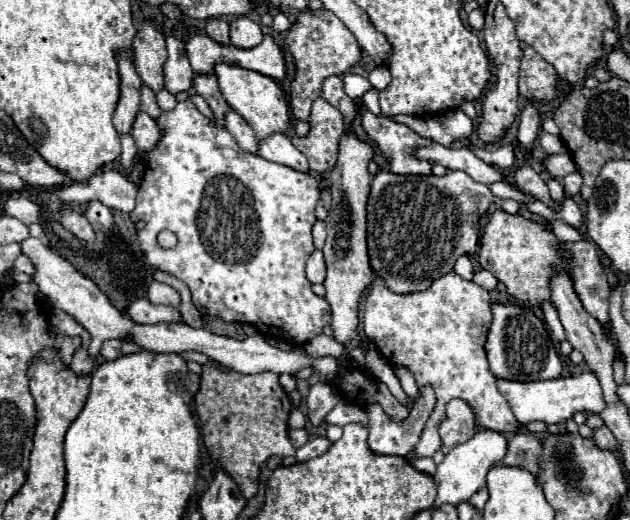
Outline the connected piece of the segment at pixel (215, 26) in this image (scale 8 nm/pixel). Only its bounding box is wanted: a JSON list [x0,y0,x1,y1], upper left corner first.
[206,18,230,44]

